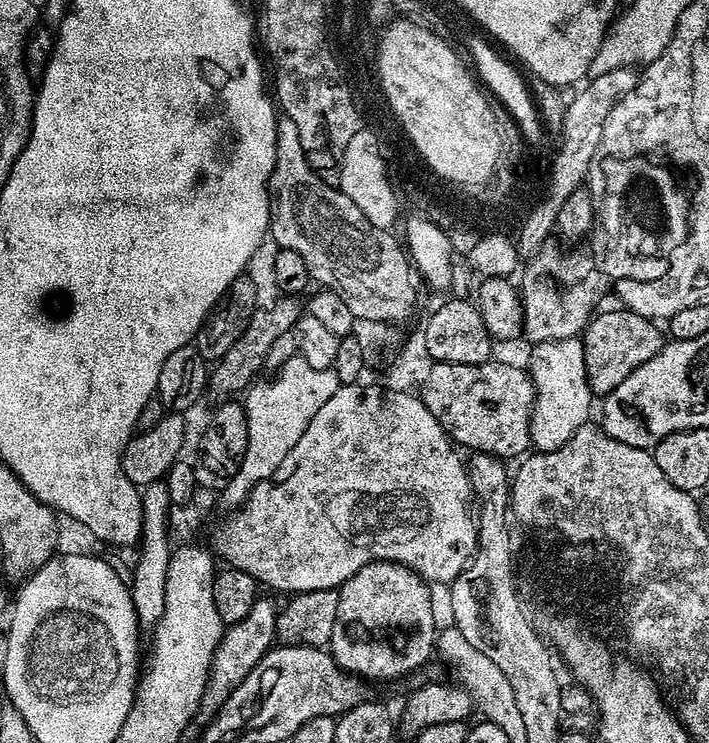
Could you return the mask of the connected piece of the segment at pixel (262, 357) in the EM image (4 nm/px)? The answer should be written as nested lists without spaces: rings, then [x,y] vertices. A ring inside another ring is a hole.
[[[281,295],[278,299],[280,300],[274,301],[269,308],[257,307],[246,330],[242,330],[242,338],[238,338],[238,342],[234,342],[234,346],[226,350],[221,360],[211,365],[210,375],[207,377],[207,399],[223,402],[239,397],[261,375],[259,372],[265,371],[267,355],[270,354],[275,339],[295,329],[302,315],[301,301],[295,295]]]

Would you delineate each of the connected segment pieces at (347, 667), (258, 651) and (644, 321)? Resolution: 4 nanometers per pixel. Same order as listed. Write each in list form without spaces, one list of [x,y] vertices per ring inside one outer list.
[[[388,560],[362,566],[354,578],[341,584],[338,593],[338,614],[330,651],[336,665],[344,671],[368,680],[396,680],[408,676],[415,668],[420,668],[437,651],[438,625],[436,612],[432,609],[432,592],[429,581],[423,580],[414,570]]]
[[[258,598],[250,606],[250,614],[242,618],[242,622],[225,627],[224,636],[220,640],[218,650],[212,659],[212,669],[208,671],[208,689],[202,694],[202,702],[198,713],[201,721],[207,722],[215,716],[219,708],[224,705],[226,698],[254,670],[254,666],[277,643],[276,616],[278,604],[272,600]]]
[[[624,308],[597,311],[582,333],[586,374],[593,393],[600,398],[610,395],[618,382],[626,382],[642,362],[650,362],[650,358],[662,351],[666,343],[665,333],[661,325],[660,328],[656,325],[659,323],[655,319]]]

